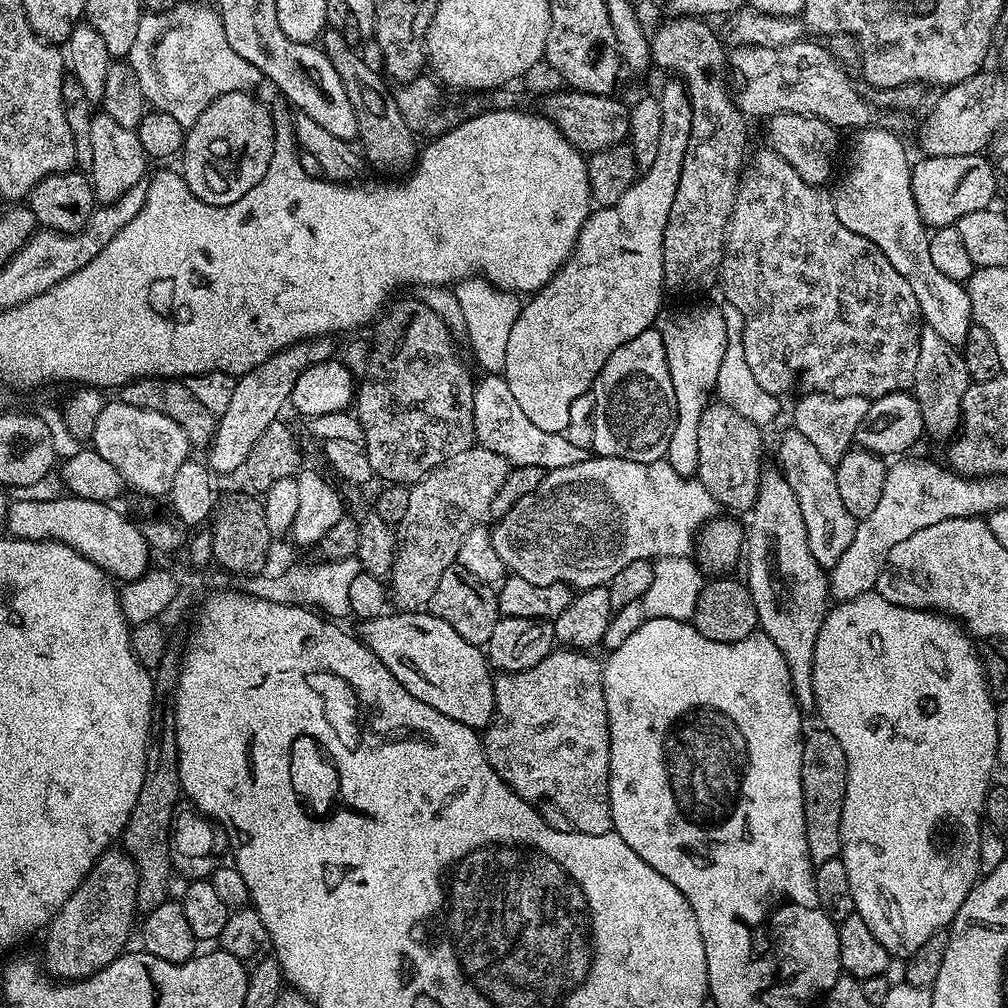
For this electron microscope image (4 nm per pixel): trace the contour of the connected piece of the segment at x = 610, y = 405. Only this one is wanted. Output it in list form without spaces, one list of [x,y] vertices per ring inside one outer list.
[[[659,327],[642,330],[642,334],[618,346],[618,350],[606,358],[594,391],[596,409],[592,415],[594,442],[591,451],[595,455],[617,456],[630,462],[658,462],[667,457],[670,438],[674,438],[676,403]]]

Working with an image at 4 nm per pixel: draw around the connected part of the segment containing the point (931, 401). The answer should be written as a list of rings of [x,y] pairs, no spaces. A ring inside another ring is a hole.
[[[927,326],[921,327],[918,342],[918,366],[914,366],[911,391],[922,406],[924,431],[929,437],[947,441],[960,431],[960,403],[969,386],[968,371],[961,349],[934,334]]]

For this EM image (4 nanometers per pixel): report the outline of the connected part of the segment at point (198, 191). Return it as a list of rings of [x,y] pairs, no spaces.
[[[251,91],[224,93],[214,98],[187,129],[182,151],[182,175],[190,190],[202,202],[214,206],[238,202],[238,198],[242,198],[242,194],[252,188],[254,178],[264,176],[266,166],[270,166],[276,141],[276,125],[272,122],[271,111],[267,107],[264,109],[254,97],[256,96]]]

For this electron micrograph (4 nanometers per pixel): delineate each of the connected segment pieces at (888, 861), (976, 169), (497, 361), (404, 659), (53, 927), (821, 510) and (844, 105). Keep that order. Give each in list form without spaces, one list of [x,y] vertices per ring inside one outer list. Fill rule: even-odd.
[[[873,590],[862,594],[853,600],[846,600],[837,603],[835,607],[829,611],[822,622],[822,630],[818,630],[818,642],[814,646],[814,698],[816,699],[816,712],[822,723],[823,731],[834,734],[834,738],[838,738],[838,742],[842,742],[842,750],[846,750],[846,766],[848,767],[848,781],[846,782],[846,798],[842,806],[842,850],[839,859],[844,861],[846,866],[846,874],[850,877],[850,894],[854,894],[854,902],[856,903],[855,915],[862,918],[862,922],[866,922],[873,931],[874,936],[878,938],[878,942],[882,942],[882,946],[886,946],[889,957],[907,958],[914,954],[914,950],[918,950],[918,946],[922,946],[922,942],[926,942],[926,938],[930,938],[930,934],[941,931],[945,926],[951,925],[952,920],[958,914],[958,910],[962,906],[962,902],[966,902],[966,898],[970,894],[970,890],[975,886],[978,877],[981,875],[979,866],[979,838],[982,828],[982,813],[985,811],[987,802],[988,789],[994,784],[992,779],[992,771],[998,768],[996,759],[996,751],[998,750],[998,718],[996,710],[997,701],[994,699],[994,693],[988,686],[988,680],[984,677],[984,663],[980,661],[980,654],[977,645],[974,643],[973,637],[969,635],[963,624],[955,621],[950,616],[945,616],[938,612],[929,612],[919,608],[903,608],[902,606],[894,606],[894,602],[886,602],[886,598],[882,598],[880,593]],[[943,824],[953,824],[962,831],[957,834],[956,841],[943,852],[936,845],[935,832],[939,830]]]
[[[984,154],[924,156],[912,165],[912,189],[918,214],[929,229],[951,228],[962,214],[993,207],[996,196],[996,172]]]
[[[483,275],[469,276],[455,285],[456,304],[460,307],[460,316],[464,319],[464,332],[472,346],[472,354],[480,363],[480,372],[484,374],[503,373],[506,366],[506,346],[510,342],[510,329],[518,322],[522,300],[511,290],[497,290]]]
[[[392,610],[378,618],[359,621],[358,627],[358,639],[418,702],[426,702],[438,714],[477,730],[492,723],[496,714],[493,669],[487,655],[477,645],[468,644],[450,622],[433,616],[428,610]]]
[[[113,846],[102,853],[84,881],[76,887],[74,894],[70,894],[70,898],[66,898],[47,925],[43,971],[60,982],[87,980],[123,956],[129,947],[128,935],[131,932],[133,935],[138,920],[137,894],[136,864],[127,852]]]
[[[794,430],[780,440],[776,448],[779,467],[784,473],[786,482],[798,494],[798,506],[802,508],[802,522],[806,522],[806,538],[810,542],[810,554],[814,554],[814,562],[818,562],[825,570],[830,570],[846,554],[850,542],[854,542],[856,517],[846,510],[842,497],[838,495],[838,478],[836,469],[802,434]]]
[[[801,38],[780,48],[754,45],[736,46],[730,52],[732,98],[745,117],[771,118],[776,113],[816,116],[837,130],[863,130],[873,123],[874,108],[860,97],[841,61],[836,60],[823,43]]]

